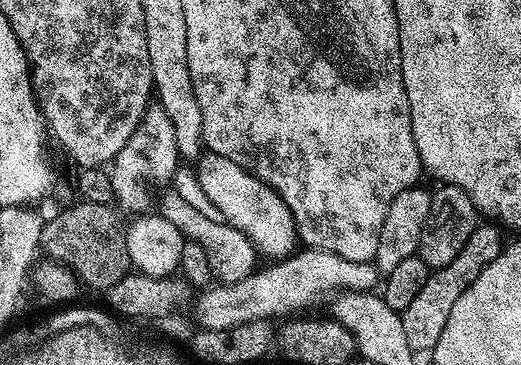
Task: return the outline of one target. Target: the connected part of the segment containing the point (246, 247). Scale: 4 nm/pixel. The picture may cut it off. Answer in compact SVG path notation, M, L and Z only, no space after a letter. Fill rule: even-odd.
M174 192L164 193L168 194L162 195L161 198L159 195L158 198L159 215L174 224L174 227L184 234L187 241L197 242L202 244L202 248L206 248L206 260L210 260L212 277L217 283L234 284L238 280L250 276L252 271L257 269L258 251L256 245L245 234L238 232L238 228L229 226L225 221L215 222L207 219L206 216L202 216L202 212L190 208L190 204L186 204L186 200L182 200L182 196L178 196Z

